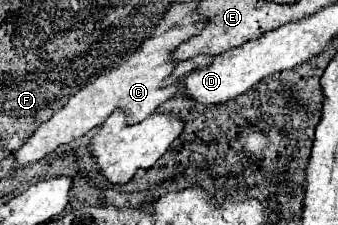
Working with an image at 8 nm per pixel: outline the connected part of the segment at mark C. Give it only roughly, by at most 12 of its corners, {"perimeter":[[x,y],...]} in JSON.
{"perimeter":[[207,21],[147,39],[123,65],[77,91],[17,153],[37,163],[117,109],[149,117],[179,89],[161,83],[175,49]]}

